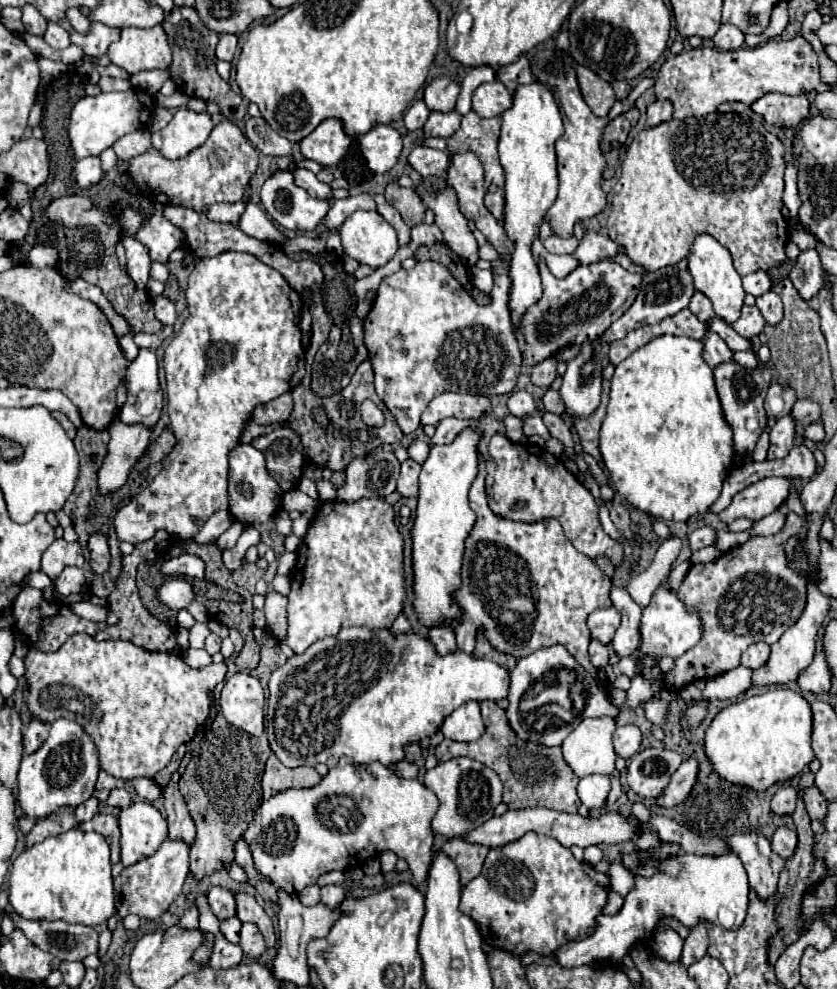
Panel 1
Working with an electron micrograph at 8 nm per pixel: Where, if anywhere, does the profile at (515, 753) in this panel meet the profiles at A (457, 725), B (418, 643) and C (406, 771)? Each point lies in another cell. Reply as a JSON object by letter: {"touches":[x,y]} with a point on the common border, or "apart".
{"A":{"touches":[475,739]},"B":{"touches":[487,700]},"C":"apart"}

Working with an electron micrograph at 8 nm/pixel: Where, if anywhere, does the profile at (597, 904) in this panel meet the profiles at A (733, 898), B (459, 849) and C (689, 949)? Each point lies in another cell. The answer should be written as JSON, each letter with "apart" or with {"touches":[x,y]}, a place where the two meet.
{"A":{"touches":[580,939]},"B":{"touches":[481,869]},"C":"apart"}

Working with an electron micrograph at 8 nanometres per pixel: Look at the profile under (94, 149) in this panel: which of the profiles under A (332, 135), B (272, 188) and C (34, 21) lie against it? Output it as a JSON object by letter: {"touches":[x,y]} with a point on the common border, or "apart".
{"A":"apart","B":"apart","C":"apart"}

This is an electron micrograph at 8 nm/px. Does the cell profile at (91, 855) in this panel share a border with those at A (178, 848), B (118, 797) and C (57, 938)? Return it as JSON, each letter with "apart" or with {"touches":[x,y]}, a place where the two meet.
{"A":{"touches":[115,896]},"B":"apart","C":{"touches":[50,921]}}

